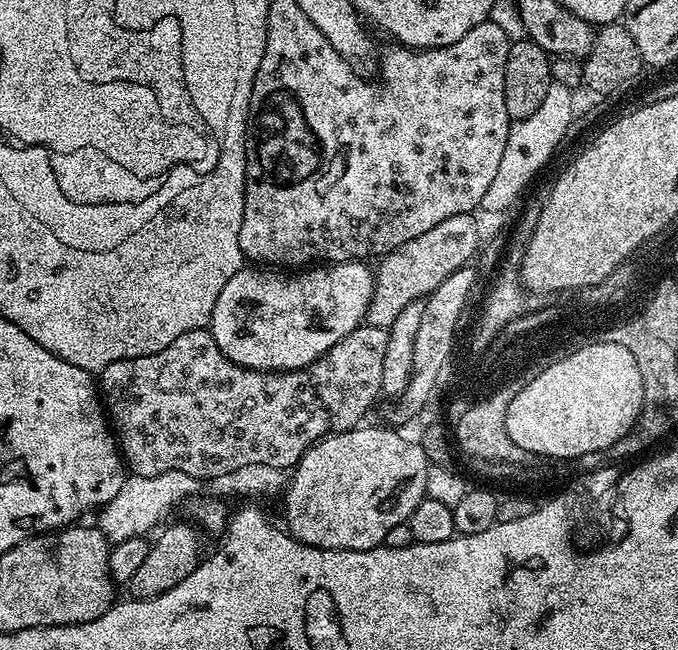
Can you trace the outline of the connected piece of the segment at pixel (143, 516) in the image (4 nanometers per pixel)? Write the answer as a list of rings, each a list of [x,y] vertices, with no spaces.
[[[173,468],[166,474],[157,476],[129,475],[122,482],[122,490],[118,490],[118,494],[114,494],[114,498],[110,498],[110,502],[99,509],[98,527],[113,545],[122,543],[126,539],[143,537],[175,504],[182,503],[199,488],[202,488],[201,481]]]

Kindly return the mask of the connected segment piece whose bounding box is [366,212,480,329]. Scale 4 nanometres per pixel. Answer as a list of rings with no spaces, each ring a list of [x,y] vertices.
[[[463,212],[454,214],[454,218],[446,218],[446,222],[438,222],[426,234],[418,234],[418,238],[410,238],[402,247],[387,253],[379,261],[380,269],[374,272],[376,285],[372,291],[372,301],[368,307],[367,323],[376,328],[391,329],[392,323],[410,306],[410,302],[424,300],[450,274],[454,274],[464,265],[471,265],[480,250],[478,222],[475,215]]]

